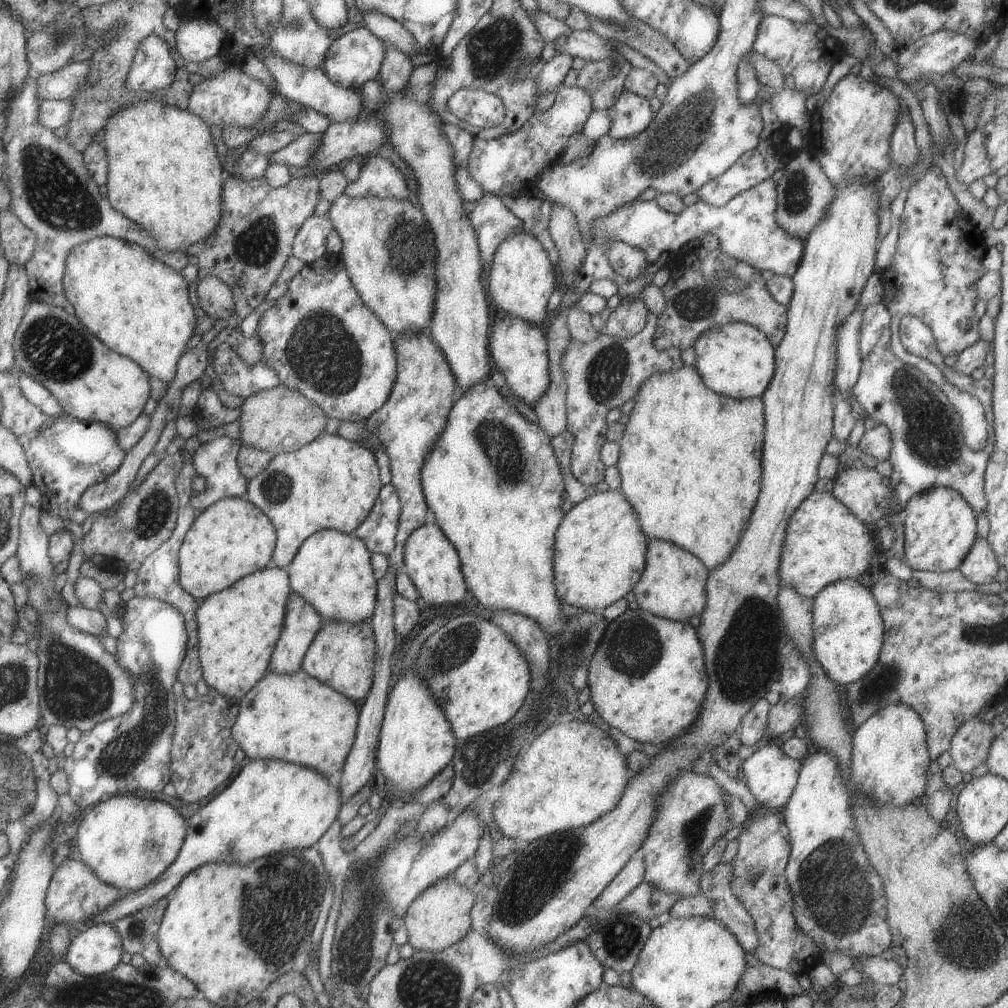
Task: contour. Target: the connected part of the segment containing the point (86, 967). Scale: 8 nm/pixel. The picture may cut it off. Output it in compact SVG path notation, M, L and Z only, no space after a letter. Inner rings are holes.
M96 923L76 933L65 961L81 975L98 976L121 963L124 947L120 933L110 923Z

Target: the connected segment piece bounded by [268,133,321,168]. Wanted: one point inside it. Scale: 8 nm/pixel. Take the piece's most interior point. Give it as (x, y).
(298, 152)

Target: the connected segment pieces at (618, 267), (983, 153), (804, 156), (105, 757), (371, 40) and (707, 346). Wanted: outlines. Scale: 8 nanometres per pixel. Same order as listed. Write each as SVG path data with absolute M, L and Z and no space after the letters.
M610 241L609 247L605 248L605 255L612 268L627 279L641 275L647 263L644 251L624 241Z
M978 128L967 135L964 161L960 169L956 169L959 182L970 185L974 180L983 178L991 172L991 162L987 155L986 134Z
M797 152L783 170L782 179L777 184L776 222L793 237L807 241L813 228L827 215L827 209L837 195L838 188L826 176L812 152Z
M138 596L125 602L125 611L120 619L123 632L117 638L117 651L113 655L120 668L129 671L133 678L135 701L123 715L106 719L95 724L93 729L84 731L71 756L61 765L69 778L69 794L80 809L92 808L106 796L125 795L136 790L158 794L171 781L171 746L177 721L177 699L172 685L177 680L179 668L189 648L186 621L175 606L154 597Z
M368 27L354 29L329 44L321 67L334 84L353 89L361 88L366 81L378 79L381 62L385 57L385 46L386 43Z
M731 322L709 328L694 341L695 367L706 386L714 392L735 399L760 397L775 373L775 348L755 326Z

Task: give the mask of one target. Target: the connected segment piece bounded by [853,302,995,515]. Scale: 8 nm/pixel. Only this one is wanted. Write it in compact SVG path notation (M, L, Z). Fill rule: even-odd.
M884 302L871 305L864 310L860 332L861 371L853 390L853 396L868 412L869 418L874 420L876 426L886 425L890 431L892 450L889 461L892 465L892 473L889 476L889 481L900 506L902 506L902 512L905 512L909 500L915 494L929 491L934 487L948 487L962 494L976 515L982 512L985 512L986 515L984 473L995 447L994 438L988 438L988 446L986 445L986 448L981 451L975 451L965 443L960 413L949 401L944 391L929 380L921 370L902 362L892 352L891 312ZM964 466L970 466L972 470L965 472Z

